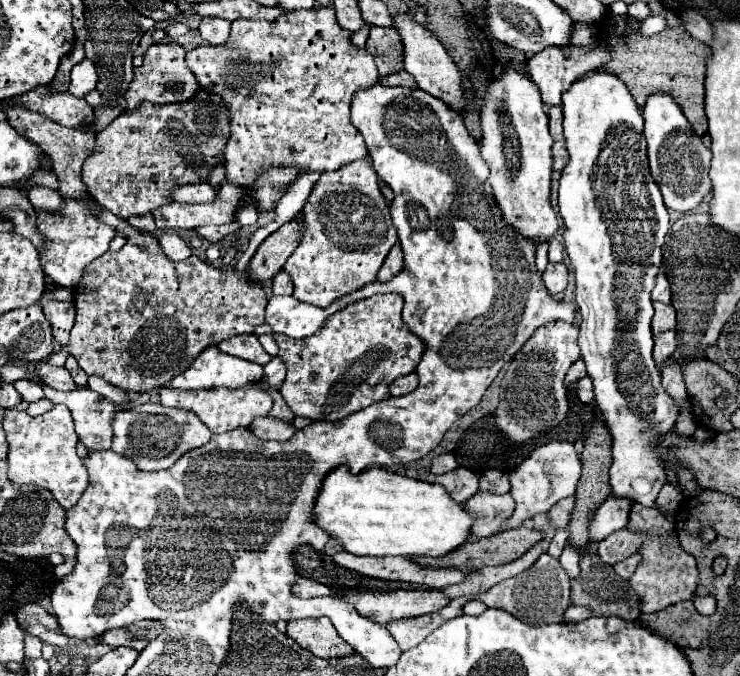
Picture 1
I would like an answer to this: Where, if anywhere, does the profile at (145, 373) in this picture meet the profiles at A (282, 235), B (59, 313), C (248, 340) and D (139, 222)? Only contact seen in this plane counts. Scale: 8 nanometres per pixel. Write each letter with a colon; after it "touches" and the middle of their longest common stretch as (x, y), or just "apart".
A: touches (252, 280)
B: touches (71, 328)
C: touches (233, 336)
D: touches (143, 231)

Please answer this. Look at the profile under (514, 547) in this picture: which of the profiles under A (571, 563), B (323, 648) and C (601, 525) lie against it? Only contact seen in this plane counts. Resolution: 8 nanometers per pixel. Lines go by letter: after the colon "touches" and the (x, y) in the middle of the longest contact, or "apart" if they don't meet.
A: apart
B: apart
C: apart

